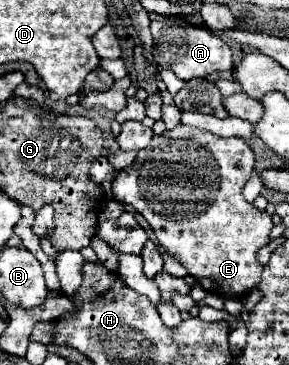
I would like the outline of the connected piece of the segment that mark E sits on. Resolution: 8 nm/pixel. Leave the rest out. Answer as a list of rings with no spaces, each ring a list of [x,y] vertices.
[[[177,125],[163,135],[155,135],[149,147],[137,153],[133,165],[121,171],[113,181],[113,197],[121,203],[133,205],[133,209],[147,219],[159,245],[169,255],[177,257],[205,291],[221,299],[243,299],[243,295],[261,285],[261,273],[265,267],[257,261],[257,251],[271,243],[269,233],[273,229],[271,215],[259,211],[243,197],[243,187],[249,181],[253,167],[255,153],[243,139],[223,139],[191,125]]]

